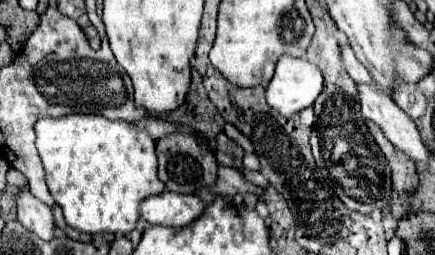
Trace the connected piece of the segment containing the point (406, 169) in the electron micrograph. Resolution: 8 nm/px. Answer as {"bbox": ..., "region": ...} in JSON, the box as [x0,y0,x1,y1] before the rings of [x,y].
{"bbox":[366,120,418,194],"region":[[[366,120],[366,126],[368,126],[372,138],[376,140],[376,144],[380,146],[380,150],[384,152],[386,160],[390,162],[394,190],[400,190],[400,194],[404,194],[406,190],[414,190],[418,186],[416,166],[408,160],[408,156],[404,156],[404,152],[392,148],[392,142],[384,136],[384,132],[380,132],[378,124],[374,124],[372,120]]]}

